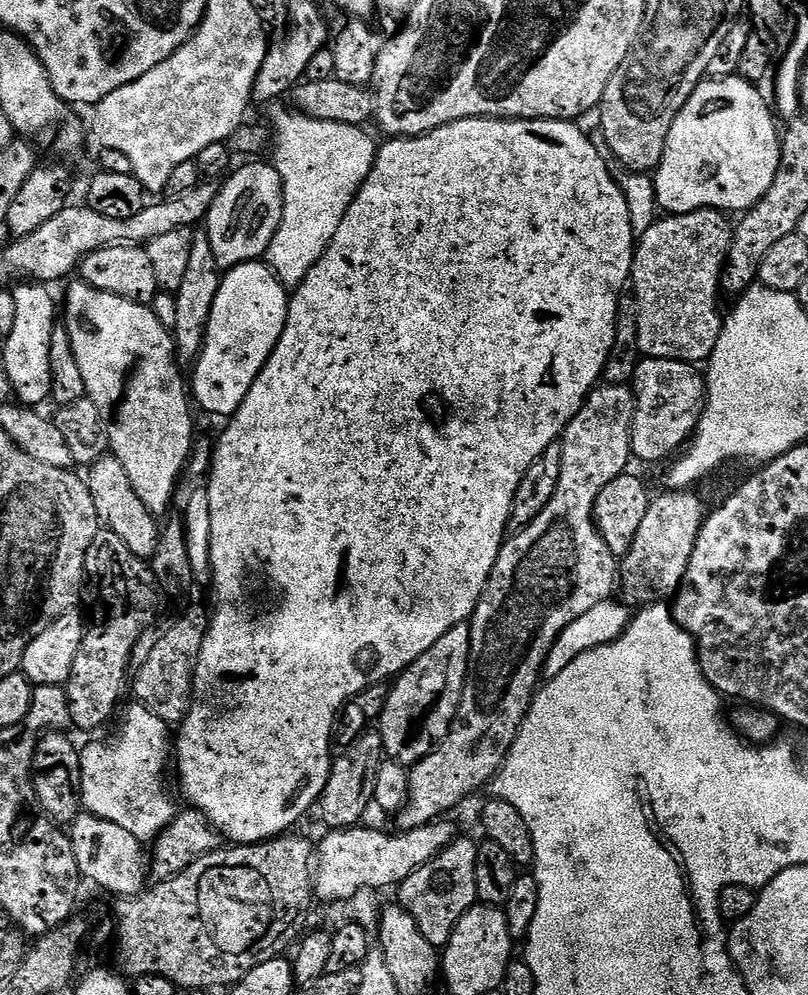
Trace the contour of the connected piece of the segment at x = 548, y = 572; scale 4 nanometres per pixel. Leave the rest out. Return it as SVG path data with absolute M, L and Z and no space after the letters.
M604 382L593 388L591 394L584 399L584 405L578 410L578 414L565 428L562 437L564 446L562 450L562 478L558 478L558 490L554 490L554 498L550 498L550 502L546 502L546 510L542 510L542 514L538 514L538 518L534 518L534 522L530 522L515 534L509 535L500 548L498 562L494 562L494 570L486 582L482 598L478 602L476 611L472 613L470 621L472 625L472 649L470 650L470 662L468 663L468 681L462 694L460 713L456 715L456 720L452 723L452 729L446 734L443 742L429 756L419 760L417 764L411 765L408 774L408 798L398 812L398 817L400 817L399 827L401 829L424 828L431 820L447 817L451 813L448 812L451 808L458 807L467 796L474 795L483 784L484 787L491 785L492 779L504 765L504 759L508 757L508 752L514 746L522 722L528 717L532 700L536 697L536 693L542 684L544 664L547 662L548 655L558 638L558 634L562 634L562 630L566 630L566 626L570 626L570 622L575 622L577 618L582 618L582 614L590 614L590 609L593 606L598 606L598 602L606 602L613 599L614 593L618 588L618 557L614 555L610 550L610 546L606 546L606 542L600 537L600 531L596 529L596 520L592 517L592 511L596 505L598 494L602 494L602 490L606 486L610 486L610 482L614 482L614 478L625 475L627 468L624 467L627 466L628 460L631 461L633 459L632 423L634 422L635 413L636 394L631 387L627 384L612 385Z

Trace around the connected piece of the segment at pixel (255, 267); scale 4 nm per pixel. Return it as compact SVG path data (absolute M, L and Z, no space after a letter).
M267 263L239 264L237 268L227 269L223 273L218 298L214 298L214 310L210 310L204 348L200 351L200 359L195 361L191 369L193 372L192 380L190 376L190 392L197 405L200 403L206 411L213 412L216 416L224 416L223 418L230 418L236 413L246 394L250 394L250 386L254 386L286 326L289 299L289 293Z

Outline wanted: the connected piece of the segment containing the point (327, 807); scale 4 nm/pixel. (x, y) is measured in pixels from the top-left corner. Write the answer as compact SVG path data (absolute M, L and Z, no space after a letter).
M368 730L355 737L352 745L344 753L337 755L332 762L330 778L326 790L322 790L318 813L324 819L325 829L355 828L361 823L363 814L375 798L375 787L378 783L379 767L386 759L384 743L379 731Z

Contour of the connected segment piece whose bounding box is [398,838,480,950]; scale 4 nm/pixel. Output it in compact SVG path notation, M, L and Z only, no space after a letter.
M458 838L442 854L438 854L426 866L414 870L410 878L398 885L400 892L399 907L405 910L418 922L418 930L422 930L422 938L437 948L443 950L450 942L450 934L454 934L454 926L477 903L476 867L478 866L477 841Z

